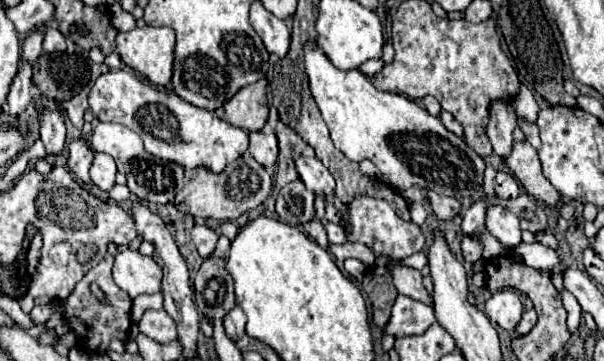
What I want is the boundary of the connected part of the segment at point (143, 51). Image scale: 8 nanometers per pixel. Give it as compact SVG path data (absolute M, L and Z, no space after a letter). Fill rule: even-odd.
M133 28L117 34L117 54L121 60L159 86L167 86L173 78L173 28Z

